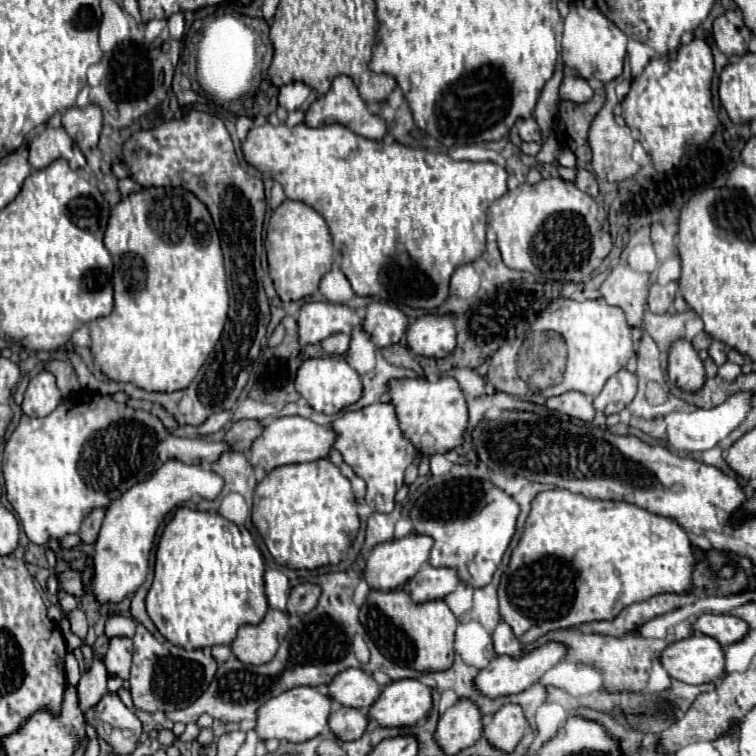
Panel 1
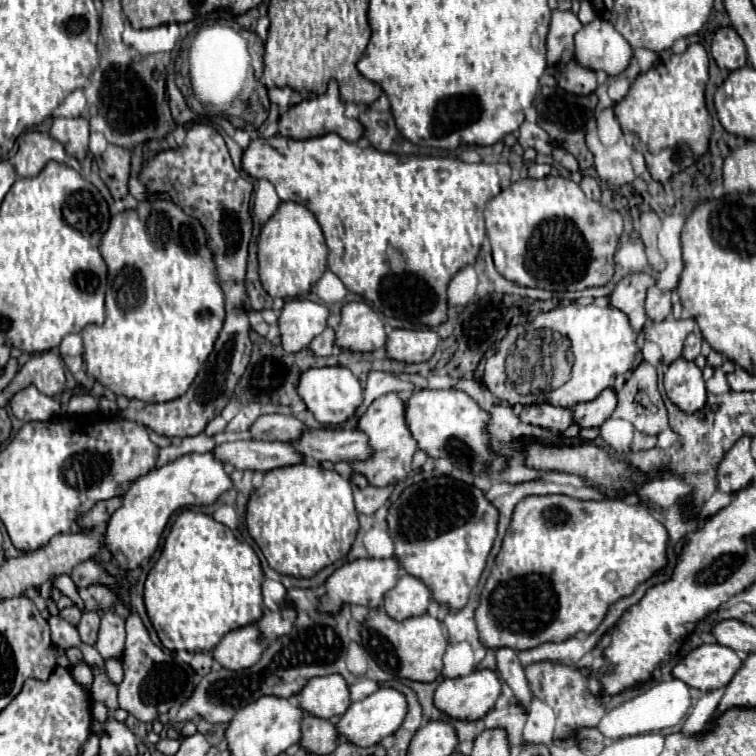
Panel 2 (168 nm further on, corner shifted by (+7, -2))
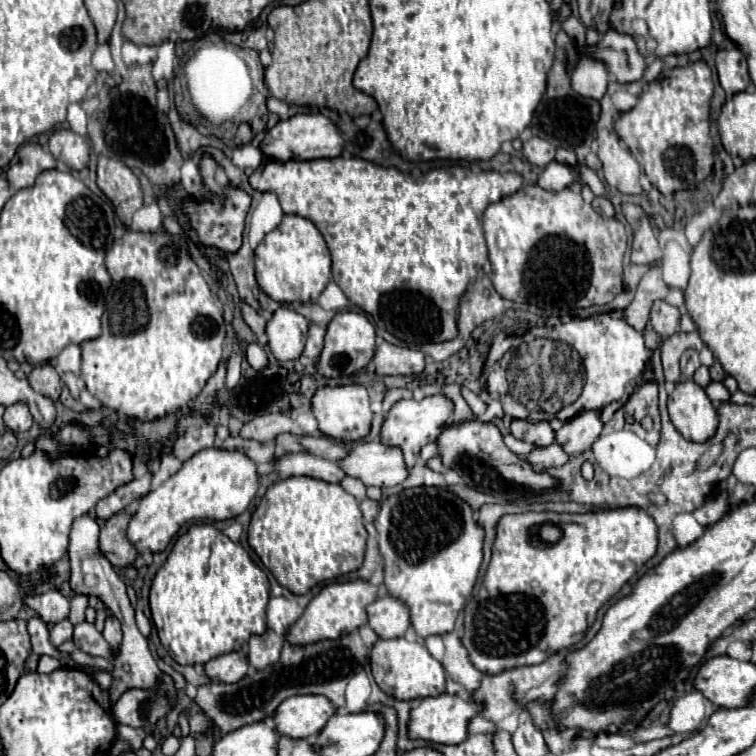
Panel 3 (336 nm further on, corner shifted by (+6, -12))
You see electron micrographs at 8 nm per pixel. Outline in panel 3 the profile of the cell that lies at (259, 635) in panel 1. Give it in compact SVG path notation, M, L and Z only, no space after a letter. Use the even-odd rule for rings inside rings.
M229 652L225 656L217 656L205 664L205 674L217 682L239 682L249 670L245 652Z

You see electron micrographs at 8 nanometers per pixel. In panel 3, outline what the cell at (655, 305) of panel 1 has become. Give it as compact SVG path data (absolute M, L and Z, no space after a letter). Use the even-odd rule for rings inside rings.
M657 300L657 304L653 304L651 310L651 324L655 328L657 334L661 334L663 338L673 336L679 330L679 310L671 304L667 304L665 300Z

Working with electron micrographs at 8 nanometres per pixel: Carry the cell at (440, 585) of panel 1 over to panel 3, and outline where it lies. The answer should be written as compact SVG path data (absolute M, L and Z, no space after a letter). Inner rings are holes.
M385 596L367 606L367 624L383 640L401 638L409 628L409 610L401 600Z

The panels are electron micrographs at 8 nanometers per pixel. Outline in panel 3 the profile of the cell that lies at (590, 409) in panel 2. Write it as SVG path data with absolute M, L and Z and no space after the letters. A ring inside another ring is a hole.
M579 412L571 420L565 420L563 426L555 432L555 442L569 454L581 454L591 448L593 440L601 434L603 422L599 412Z

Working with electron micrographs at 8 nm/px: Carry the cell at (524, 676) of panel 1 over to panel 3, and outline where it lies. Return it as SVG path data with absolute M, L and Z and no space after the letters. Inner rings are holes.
M441 694L437 698L423 698L421 702L417 700L411 706L409 712L409 724L407 724L407 734L411 740L425 740L429 744L459 744L461 740L467 738L467 724L469 720L481 712L481 704L459 698L457 694Z

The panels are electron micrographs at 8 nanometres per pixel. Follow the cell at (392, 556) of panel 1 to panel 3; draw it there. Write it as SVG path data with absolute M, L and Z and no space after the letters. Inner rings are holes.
M355 580L355 582L335 582L325 586L305 608L303 616L291 624L291 628L287 630L285 638L291 646L299 648L299 646L307 646L319 640L335 640L341 638L353 630L357 630L359 626L367 624L367 614L365 608L367 604L371 604L373 600L377 600L377 588L371 586L365 580Z

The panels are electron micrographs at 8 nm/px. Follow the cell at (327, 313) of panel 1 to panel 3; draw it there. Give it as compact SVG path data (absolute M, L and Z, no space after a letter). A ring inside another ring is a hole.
M285 306L277 308L265 326L265 332L269 336L269 350L273 352L273 356L281 362L299 358L305 348L307 326L309 322L301 314Z

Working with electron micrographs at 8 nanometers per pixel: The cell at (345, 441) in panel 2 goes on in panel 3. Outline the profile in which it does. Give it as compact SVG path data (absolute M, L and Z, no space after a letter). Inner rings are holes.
M359 442L353 452L339 462L347 476L359 478L365 486L397 486L409 476L403 452L399 446L381 442Z

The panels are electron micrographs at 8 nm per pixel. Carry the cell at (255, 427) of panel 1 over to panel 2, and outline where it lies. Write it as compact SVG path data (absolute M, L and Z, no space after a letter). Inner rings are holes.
M264 414L252 426L250 434L252 440L280 440L280 442L294 442L306 426L296 420L294 416L282 414Z

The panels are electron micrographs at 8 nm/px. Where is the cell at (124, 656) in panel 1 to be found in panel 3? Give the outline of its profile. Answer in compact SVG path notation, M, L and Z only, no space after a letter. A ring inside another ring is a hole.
M109 616L105 620L103 636L105 636L105 640L109 640L109 644L113 644L113 648L119 648L119 644L121 644L121 622L115 616Z

